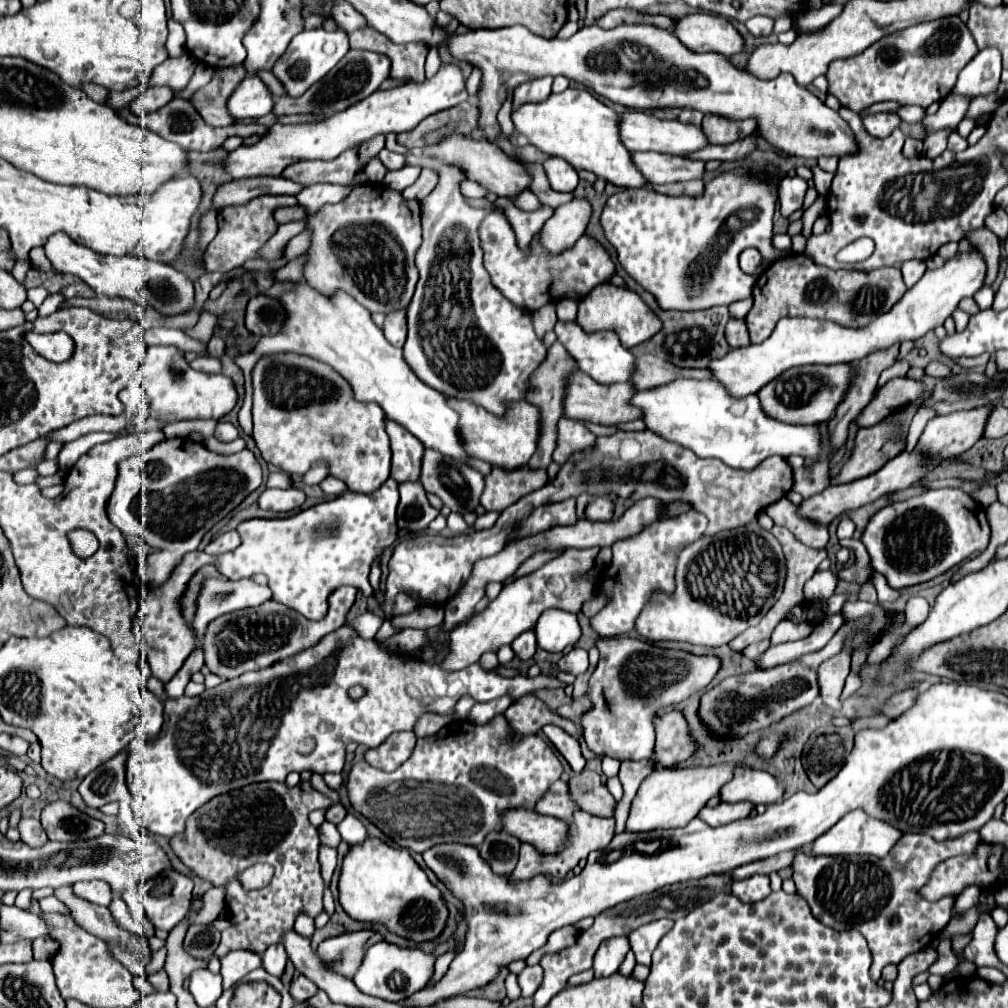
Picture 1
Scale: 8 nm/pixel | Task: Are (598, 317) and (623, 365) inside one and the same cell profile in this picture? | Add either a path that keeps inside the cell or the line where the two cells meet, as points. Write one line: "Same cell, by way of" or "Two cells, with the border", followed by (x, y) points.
Two cells, with the border (576, 322), (587, 333), (602, 330), (614, 331), (619, 336), (621, 345), (625, 349), (630, 350)

